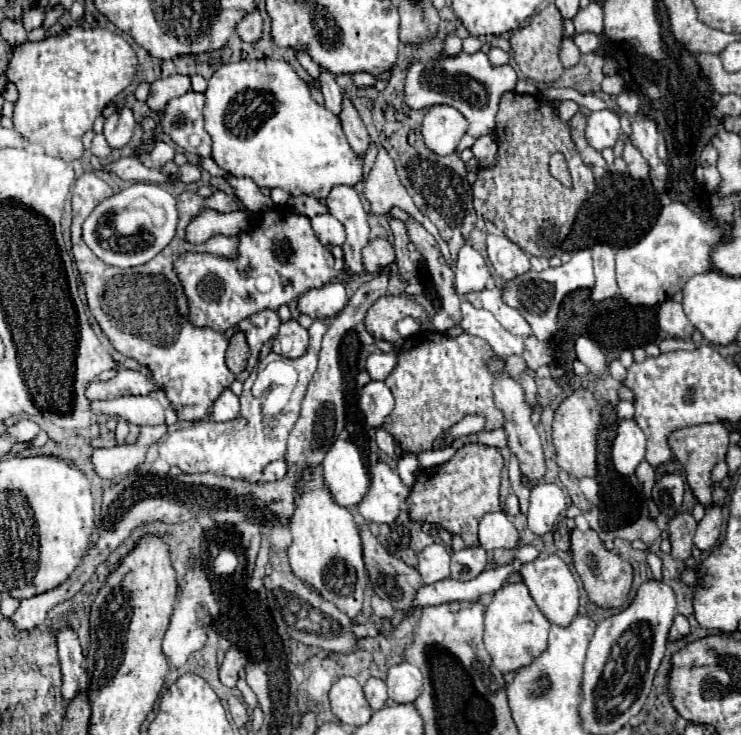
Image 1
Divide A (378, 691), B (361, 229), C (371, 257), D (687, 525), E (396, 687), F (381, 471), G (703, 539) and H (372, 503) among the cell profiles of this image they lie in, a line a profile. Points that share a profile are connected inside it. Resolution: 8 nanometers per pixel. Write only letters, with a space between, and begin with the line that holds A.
A
B
C
D
E
F H
G

